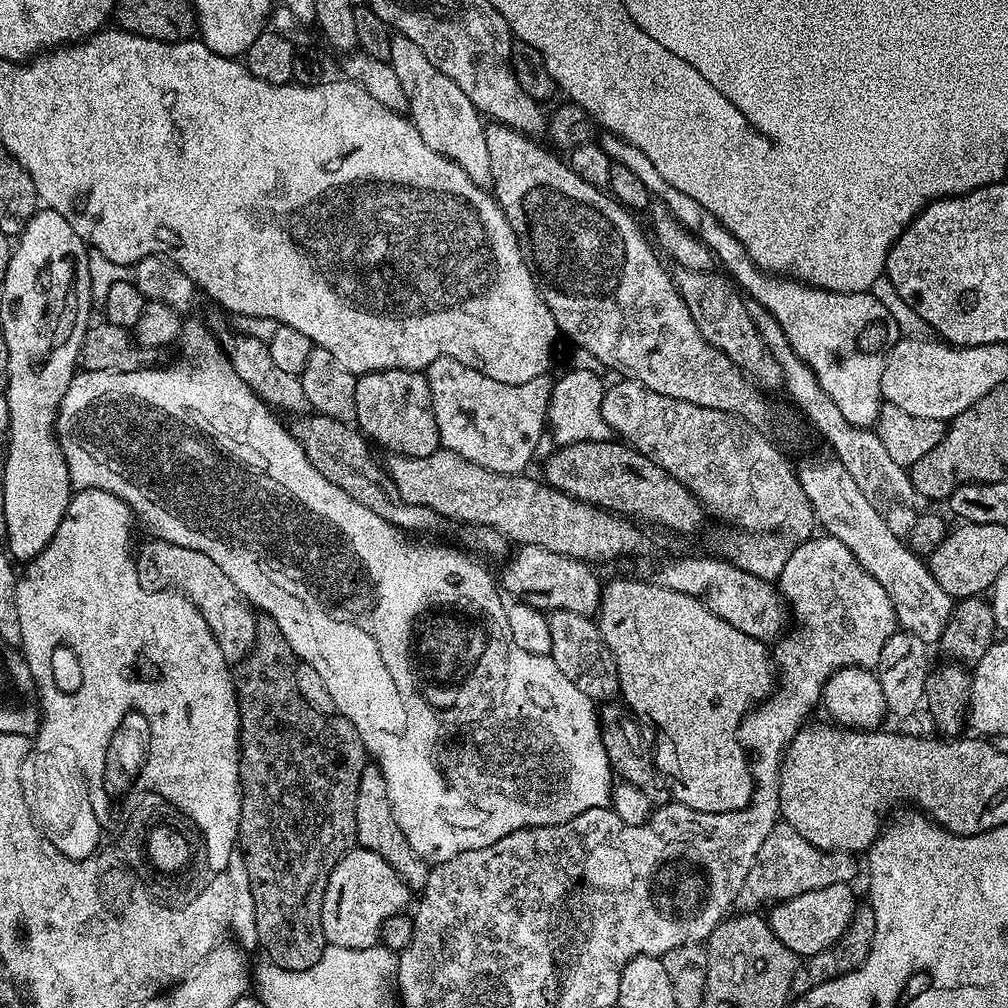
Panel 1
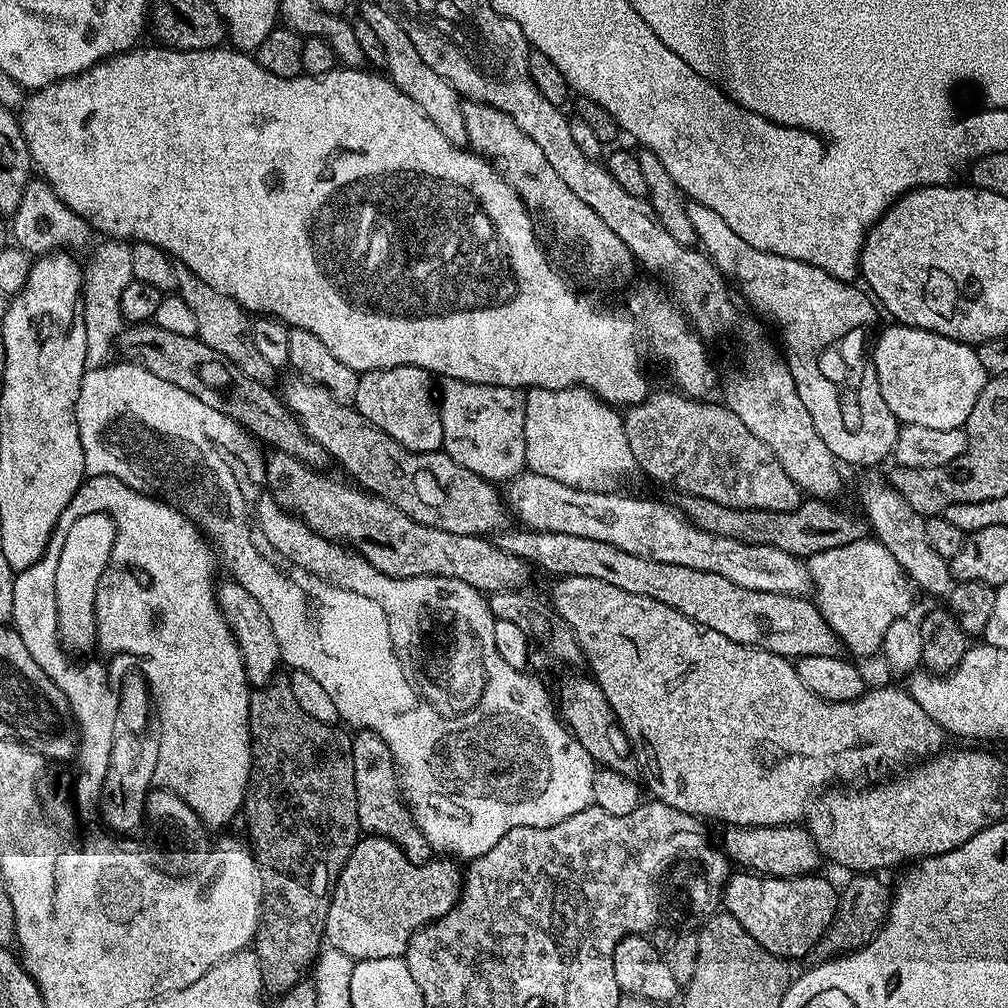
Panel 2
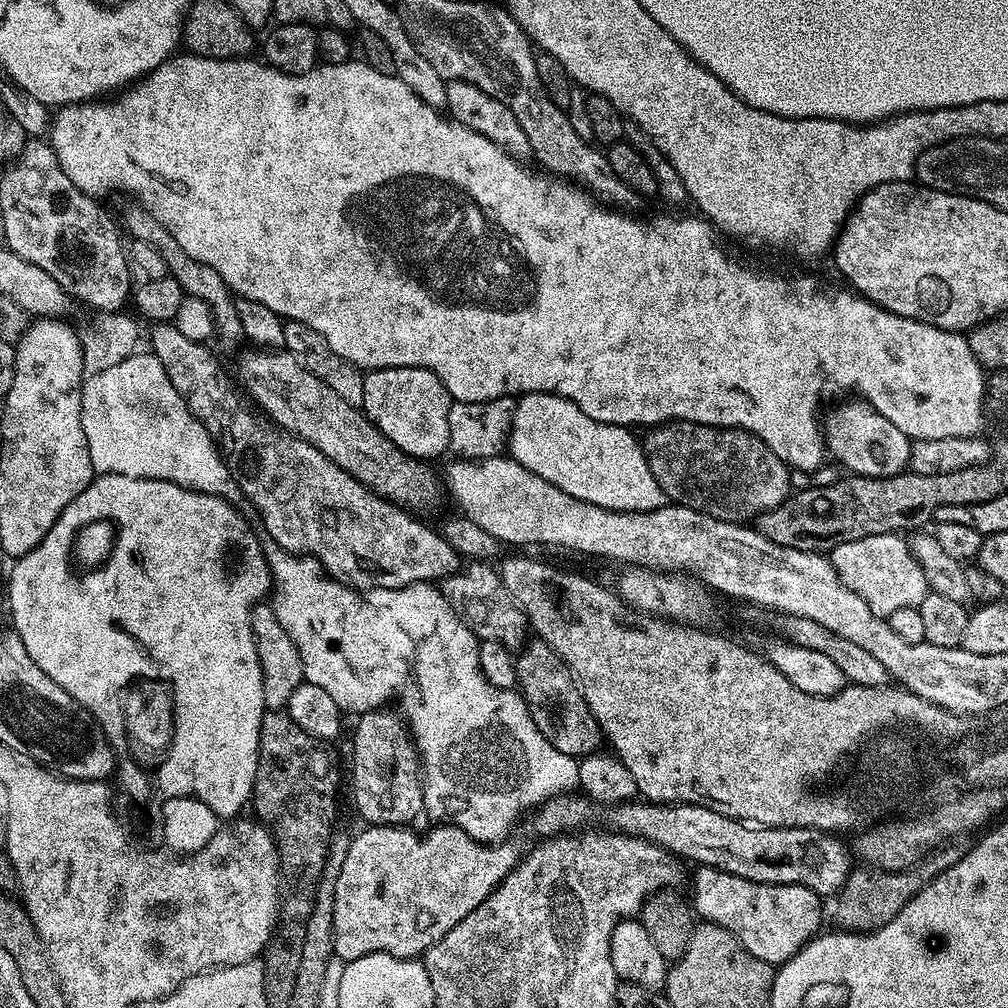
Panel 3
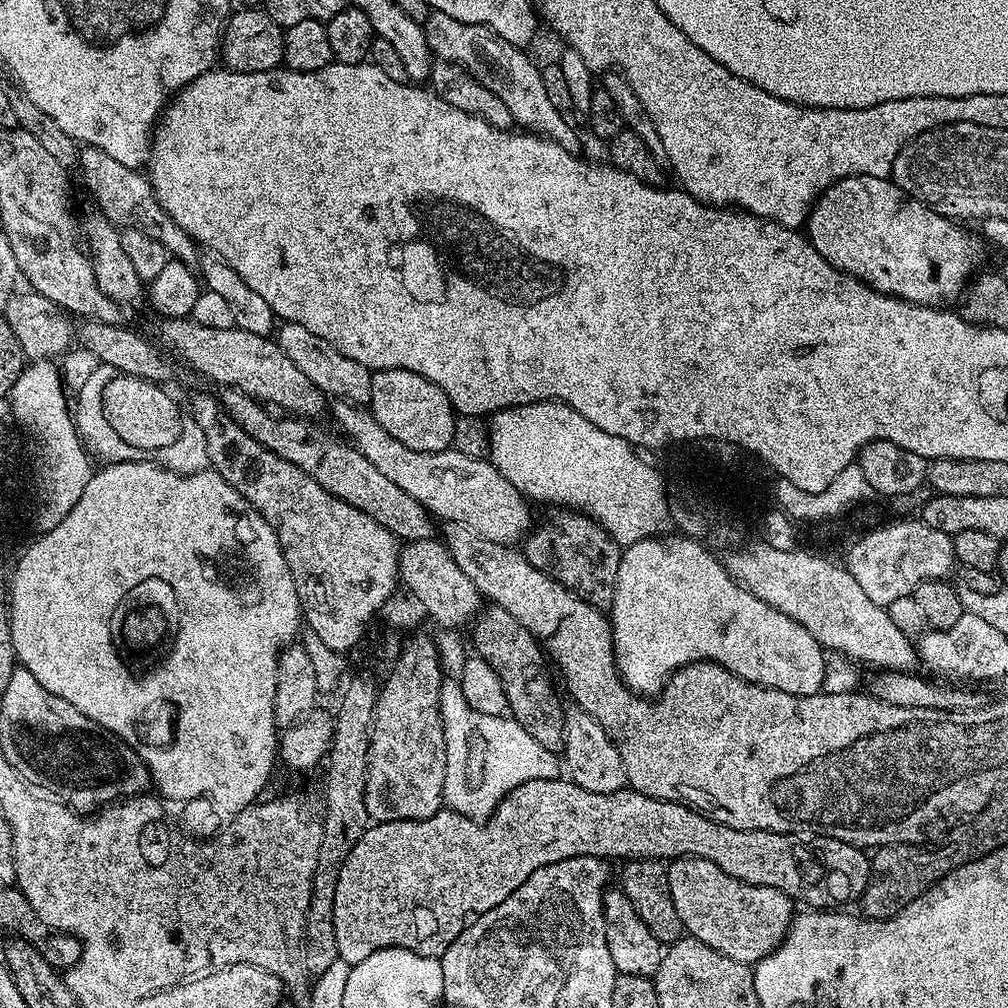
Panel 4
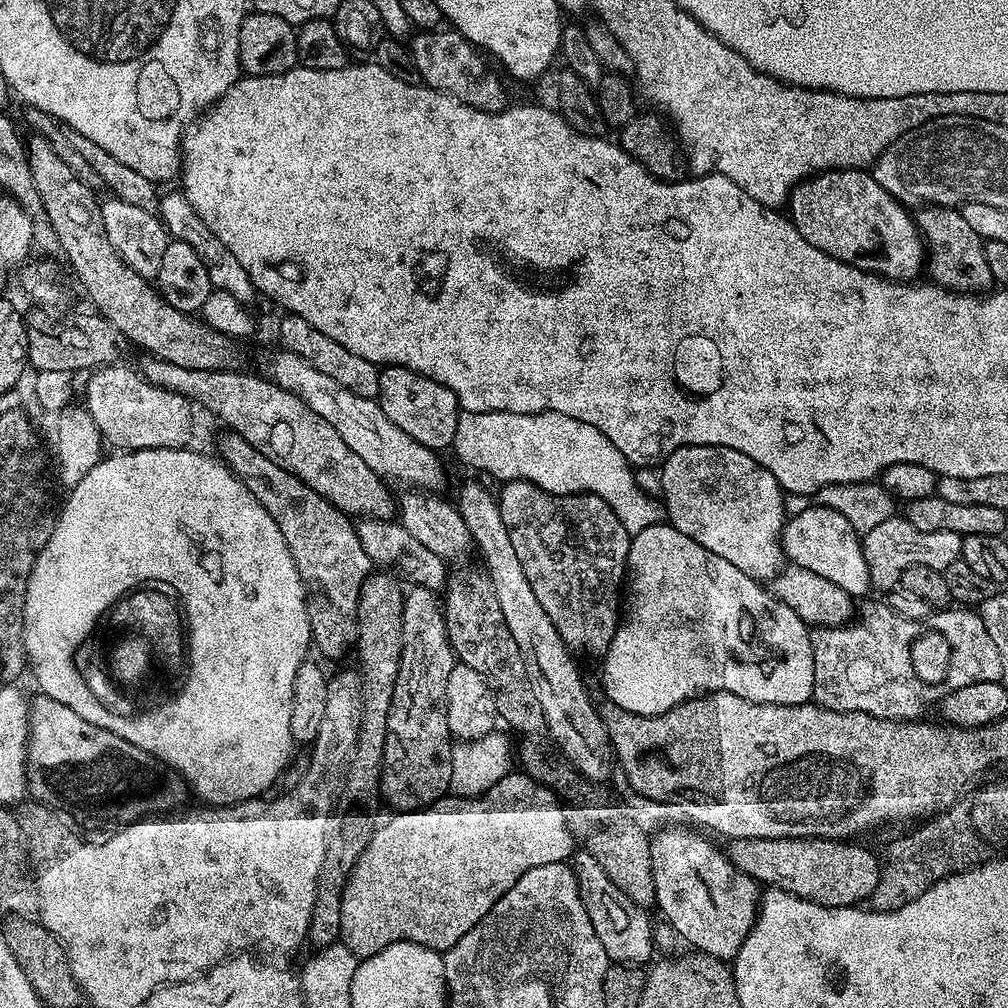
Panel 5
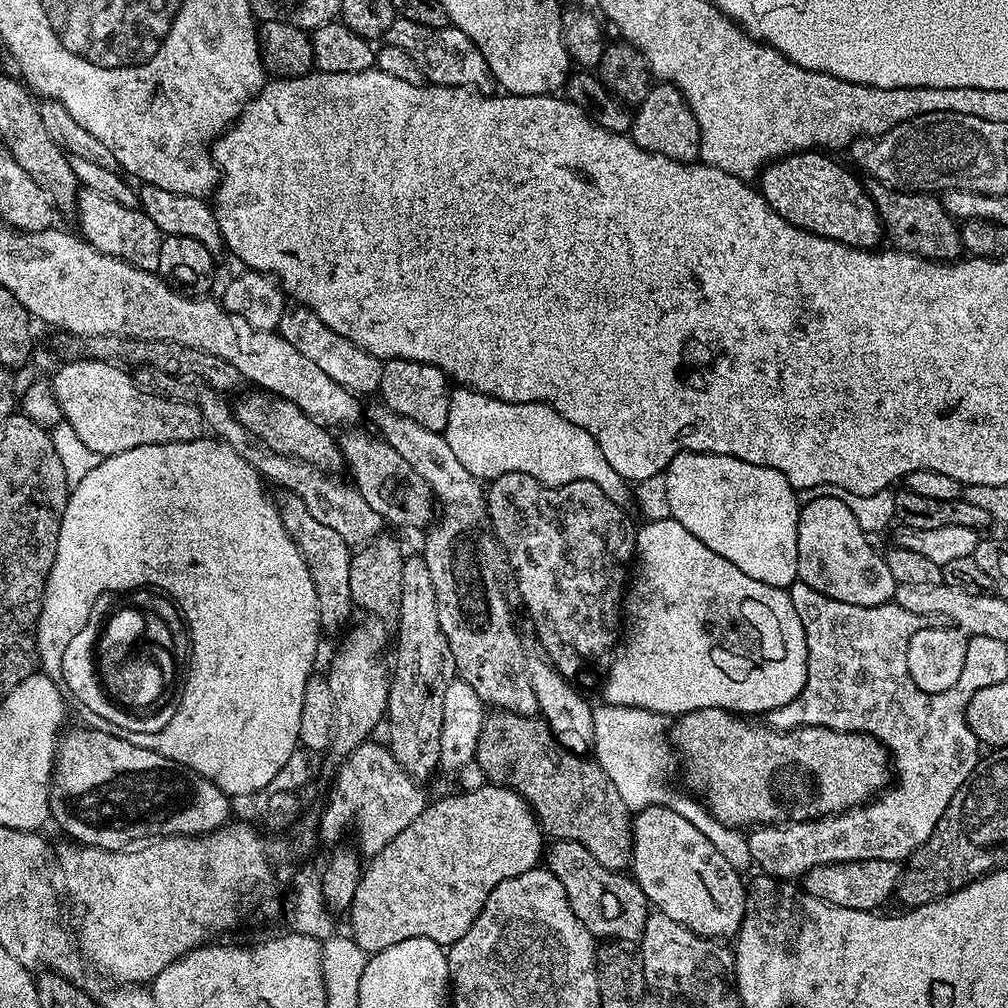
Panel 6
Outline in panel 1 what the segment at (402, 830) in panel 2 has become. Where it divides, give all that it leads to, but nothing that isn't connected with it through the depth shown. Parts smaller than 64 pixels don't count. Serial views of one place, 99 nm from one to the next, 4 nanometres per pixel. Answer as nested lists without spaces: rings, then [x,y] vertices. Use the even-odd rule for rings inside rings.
[[[374,762],[365,763],[358,782],[358,802],[356,803],[356,842],[366,850],[374,850],[374,854],[382,854],[386,862],[402,878],[402,882],[410,890],[422,890],[426,886],[429,865],[406,842],[406,834],[394,822],[394,810],[390,802],[390,794],[386,794],[386,778],[382,778],[382,770]]]

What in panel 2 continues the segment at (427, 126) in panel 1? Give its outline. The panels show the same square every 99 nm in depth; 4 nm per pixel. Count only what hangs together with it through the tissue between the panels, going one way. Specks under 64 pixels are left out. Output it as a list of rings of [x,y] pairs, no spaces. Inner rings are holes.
[[[379,2],[362,5],[359,15],[370,24],[379,42],[382,42],[388,79],[393,80],[410,98],[414,98],[414,102],[418,102],[426,118],[430,118],[434,126],[438,126],[438,130],[446,134],[450,143],[457,146],[467,145],[466,118],[462,118],[464,104],[460,93],[450,86],[450,82],[446,82],[446,78],[442,78],[442,74],[430,70],[430,66],[422,62],[422,54],[418,54],[414,42],[410,42],[410,34],[406,34],[406,30],[398,26],[396,19]]]

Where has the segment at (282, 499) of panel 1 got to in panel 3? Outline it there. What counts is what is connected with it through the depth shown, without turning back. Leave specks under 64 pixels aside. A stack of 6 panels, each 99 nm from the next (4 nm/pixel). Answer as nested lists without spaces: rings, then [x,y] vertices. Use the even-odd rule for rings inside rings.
[[[137,351],[110,370],[87,377],[80,389],[80,413],[82,430],[86,434],[86,446],[90,446],[93,473],[101,476],[165,480],[189,488],[191,492],[205,492],[230,501],[237,499],[236,483],[224,463],[220,449],[216,447],[202,422],[194,418],[182,394],[174,390],[162,362],[158,362],[158,358],[152,355],[151,351]],[[271,542],[264,544],[264,555],[268,557],[268,568],[272,572],[274,592],[275,596],[277,595],[276,601],[271,601],[270,607],[275,612],[278,622],[282,622],[282,630],[286,630],[286,634],[290,634],[294,646],[298,646],[298,654],[302,654],[305,681],[314,686],[322,686],[322,690],[326,690],[326,694],[330,694],[330,698],[334,698],[334,702],[338,702],[340,711],[344,714],[375,712],[383,709],[387,705],[384,703],[395,692],[400,695],[401,709],[399,708],[399,711],[408,725],[408,731],[412,734],[412,742],[422,757],[424,801],[429,821],[435,822],[437,825],[453,824],[458,830],[470,834],[470,838],[474,838],[479,844],[496,844],[507,837],[504,835],[515,826],[516,819],[523,812],[531,813],[541,804],[556,796],[572,794],[577,791],[580,782],[580,766],[577,757],[562,754],[558,750],[554,750],[554,746],[550,746],[550,742],[542,734],[542,730],[538,730],[538,726],[519,691],[511,688],[498,689],[488,683],[480,669],[480,641],[466,627],[463,620],[460,619],[460,615],[456,613],[456,609],[450,606],[450,602],[439,587],[425,582],[411,584],[409,588],[378,588],[364,595],[357,589],[348,588],[345,584],[339,584],[337,580],[333,580],[324,571],[321,564],[311,556],[287,552]]]

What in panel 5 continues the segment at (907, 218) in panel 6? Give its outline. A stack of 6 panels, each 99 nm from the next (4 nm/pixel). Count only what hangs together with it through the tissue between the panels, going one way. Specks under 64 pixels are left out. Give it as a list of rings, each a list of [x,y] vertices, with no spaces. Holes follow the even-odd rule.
[[[923,205],[914,214],[916,228],[921,234],[926,251],[926,272],[929,272],[931,281],[940,287],[950,289],[953,292],[967,292],[978,294],[987,291],[993,285],[993,278],[990,274],[990,266],[986,261],[984,241],[967,224],[966,218],[962,217],[957,207],[938,207],[936,205]]]

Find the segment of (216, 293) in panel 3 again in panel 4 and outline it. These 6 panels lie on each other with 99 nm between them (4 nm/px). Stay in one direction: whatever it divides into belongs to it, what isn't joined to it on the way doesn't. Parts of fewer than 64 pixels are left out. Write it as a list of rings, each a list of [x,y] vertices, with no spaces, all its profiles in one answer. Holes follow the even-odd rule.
[[[93,144],[83,145],[78,152],[78,169],[84,175],[84,184],[92,195],[95,207],[108,221],[116,225],[117,229],[133,228],[142,230],[142,234],[150,234],[150,238],[158,238],[162,246],[166,246],[169,257],[181,260],[184,264],[192,266],[197,263],[198,245],[191,236],[187,236],[183,230],[162,210],[158,198],[154,194],[152,184],[143,171],[122,166],[106,154],[106,150],[98,150]]]

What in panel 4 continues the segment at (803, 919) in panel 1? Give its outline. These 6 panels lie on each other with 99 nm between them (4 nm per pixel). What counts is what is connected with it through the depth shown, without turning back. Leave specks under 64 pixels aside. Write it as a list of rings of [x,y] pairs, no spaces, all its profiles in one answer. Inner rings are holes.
[[[681,856],[667,865],[670,882],[670,898],[674,898],[674,910],[682,918],[687,935],[698,942],[706,942],[718,954],[755,966],[784,941],[784,935],[794,919],[794,901],[774,886],[754,886],[738,878],[730,878],[726,870],[706,862],[702,858]]]

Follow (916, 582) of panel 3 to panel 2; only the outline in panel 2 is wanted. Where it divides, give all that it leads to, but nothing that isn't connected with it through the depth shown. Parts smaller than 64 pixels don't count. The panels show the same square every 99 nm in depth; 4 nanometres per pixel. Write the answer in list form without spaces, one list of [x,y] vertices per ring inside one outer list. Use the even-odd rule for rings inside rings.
[[[875,538],[855,540],[846,546],[834,546],[834,550],[822,550],[818,554],[807,557],[808,573],[812,579],[814,589],[814,603],[820,609],[822,618],[834,630],[834,634],[841,640],[843,647],[848,648],[856,656],[872,656],[884,647],[886,630],[890,630],[891,624],[905,619],[912,608],[913,585],[904,575],[902,566]]]

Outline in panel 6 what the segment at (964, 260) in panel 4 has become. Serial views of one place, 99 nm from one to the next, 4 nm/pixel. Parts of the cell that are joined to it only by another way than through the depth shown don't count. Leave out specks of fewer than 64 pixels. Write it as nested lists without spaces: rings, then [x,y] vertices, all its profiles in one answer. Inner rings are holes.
[[[820,150],[786,156],[760,173],[758,191],[778,215],[786,218],[786,222],[813,236],[825,236],[851,248],[875,249],[885,231],[865,181],[859,175],[852,176],[851,167],[843,168],[831,158]]]

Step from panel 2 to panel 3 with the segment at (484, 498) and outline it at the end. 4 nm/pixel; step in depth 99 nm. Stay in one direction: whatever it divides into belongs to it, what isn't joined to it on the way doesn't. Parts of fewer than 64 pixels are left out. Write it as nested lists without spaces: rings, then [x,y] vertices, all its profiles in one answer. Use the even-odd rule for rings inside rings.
[[[248,350],[236,360],[236,376],[240,379],[239,387],[252,395],[251,403],[275,427],[293,435],[300,440],[310,442],[330,462],[334,462],[346,474],[350,474],[360,484],[365,484],[368,491],[375,492],[377,496],[382,496],[392,504],[398,504],[401,508],[413,513],[432,512],[440,504],[440,499],[445,499],[446,492],[442,487],[442,480],[439,475],[436,476],[431,472],[427,463],[421,462],[414,456],[407,456],[386,434],[382,434],[376,429],[367,416],[364,415],[360,408],[350,406],[350,402],[344,401],[339,394],[334,394],[322,378],[314,378],[310,370],[306,370],[287,350]]]

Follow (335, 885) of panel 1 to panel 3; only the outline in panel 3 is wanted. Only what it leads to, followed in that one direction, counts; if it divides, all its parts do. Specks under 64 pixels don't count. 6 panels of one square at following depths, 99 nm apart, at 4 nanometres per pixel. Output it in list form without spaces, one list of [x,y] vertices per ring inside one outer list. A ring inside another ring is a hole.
[[[388,824],[368,826],[365,832],[352,836],[350,850],[346,850],[346,862],[342,862],[342,874],[334,890],[334,950],[335,959],[347,962],[354,958],[366,958],[366,954],[385,952],[404,960],[423,957],[434,942],[438,942],[466,914],[470,914],[489,894],[510,875],[522,859],[509,842],[479,844],[470,834],[458,830],[453,824],[432,826],[423,834],[411,828],[391,828]]]

